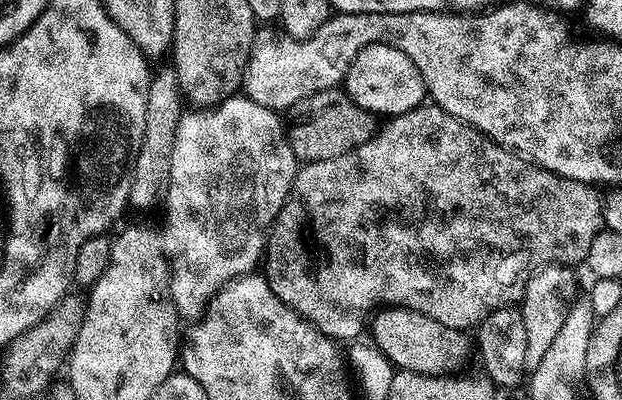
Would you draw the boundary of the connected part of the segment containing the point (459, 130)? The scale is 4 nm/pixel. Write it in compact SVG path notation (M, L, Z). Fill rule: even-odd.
M424 104L415 106L409 112L396 114L388 117L387 122L378 127L365 144L353 148L336 158L321 160L320 162L309 162L300 165L295 171L295 179L291 188L307 190L319 186L319 190L327 190L329 200L343 200L345 204L341 210L337 210L335 216L335 236L327 236L327 247L323 240L315 234L315 216L305 216L301 220L301 234L303 244L307 252L315 258L307 266L307 278L303 278L299 272L287 270L285 262L281 262L281 244L275 248L266 248L265 251L265 277L267 283L273 288L273 292L287 306L292 306L299 314L302 314L312 326L319 329L322 334L332 340L347 338L355 340L364 333L369 319L379 308L406 308L413 312L421 312L437 324L445 324L445 328L462 330L464 332L478 327L479 323L487 317L488 313L504 304L515 304L523 297L523 289L529 284L529 280L545 266L574 267L574 262L582 263L589 252L589 246L593 243L596 233L604 229L603 203L604 199L599 198L598 189L592 188L588 183L560 178L559 175L549 172L545 167L537 165L514 150L508 150L506 146L499 146L493 139L482 134L475 126L468 122L462 122L459 118L446 114L440 106Z

